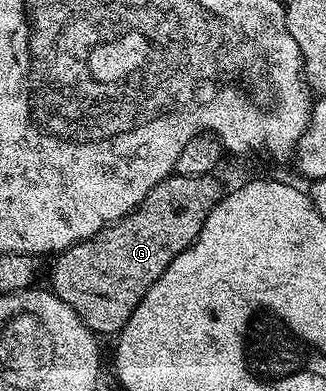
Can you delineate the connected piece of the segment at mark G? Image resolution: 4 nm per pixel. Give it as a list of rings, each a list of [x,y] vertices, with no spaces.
[[[171,175],[167,179],[163,179],[155,187],[151,187],[151,191],[147,191],[147,195],[141,200],[137,208],[131,210],[130,213],[123,219],[119,219],[113,225],[108,225],[103,231],[99,231],[91,239],[80,241],[78,245],[73,245],[69,249],[63,249],[60,253],[52,258],[53,266],[49,269],[49,281],[51,292],[59,299],[63,299],[63,303],[67,303],[67,307],[71,307],[75,311],[75,315],[79,315],[79,319],[83,319],[83,323],[91,330],[91,332],[104,335],[116,335],[121,332],[121,328],[127,323],[127,319],[131,319],[131,315],[135,311],[135,307],[139,307],[139,303],[143,299],[143,295],[154,285],[159,279],[159,275],[163,275],[163,271],[167,271],[167,267],[171,267],[171,263],[183,251],[187,251],[187,247],[193,245],[193,241],[199,235],[199,231],[203,227],[203,223],[207,219],[207,215],[211,215],[211,211],[218,205],[223,196],[223,188],[216,181],[216,176],[210,175],[208,177],[179,177]]]

